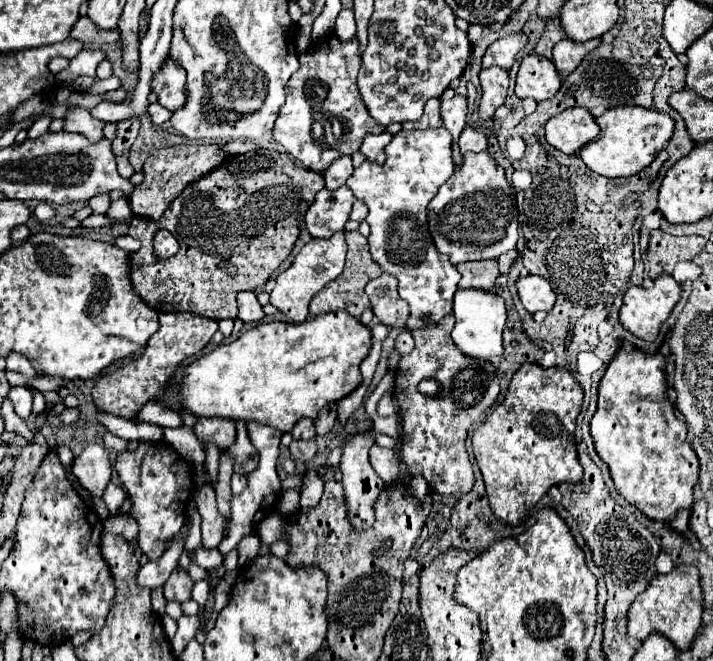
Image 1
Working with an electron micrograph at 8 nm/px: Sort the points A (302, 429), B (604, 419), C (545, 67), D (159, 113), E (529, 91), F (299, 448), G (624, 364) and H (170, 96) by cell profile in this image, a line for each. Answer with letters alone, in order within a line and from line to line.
A
B G
C E
D
F
H

